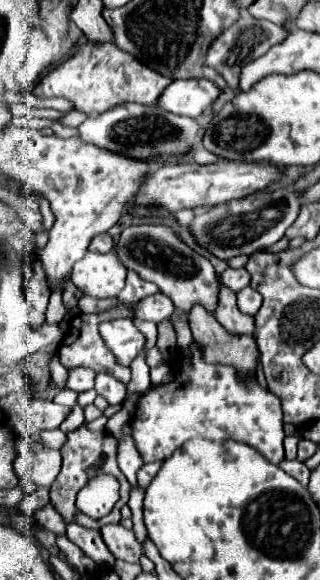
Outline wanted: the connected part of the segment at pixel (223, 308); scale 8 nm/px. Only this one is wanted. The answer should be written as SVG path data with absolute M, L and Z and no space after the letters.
M221 284L221 292L217 296L217 320L221 320L221 324L235 334L253 334L255 332L255 320L249 314L239 312L237 302L235 302L235 292L229 292L229 288L225 288Z

